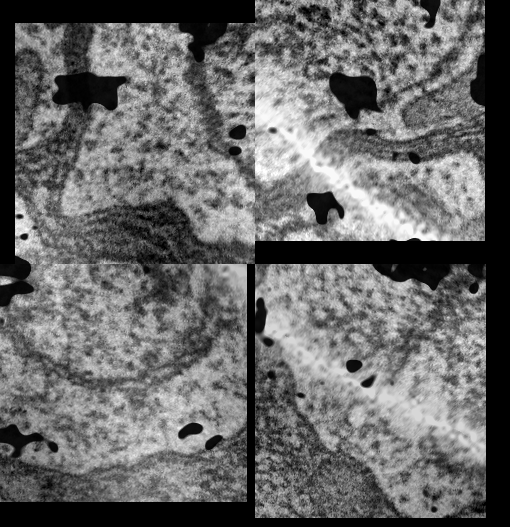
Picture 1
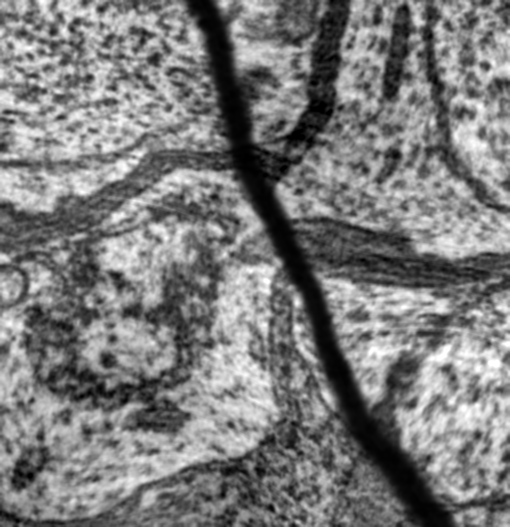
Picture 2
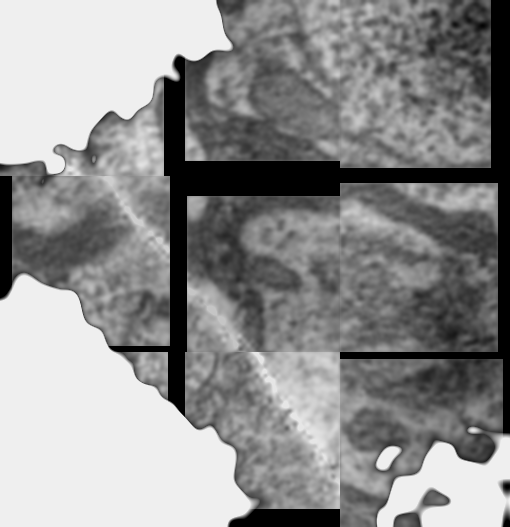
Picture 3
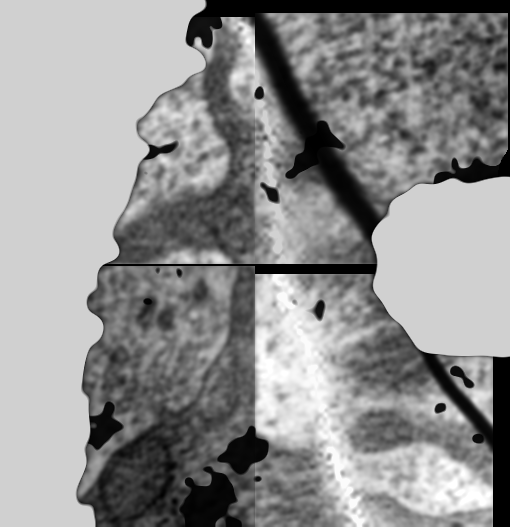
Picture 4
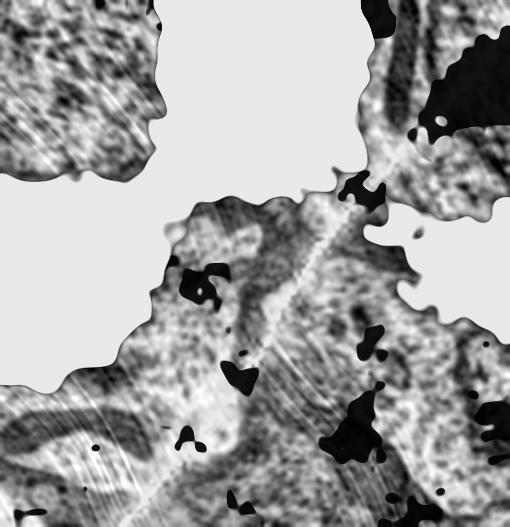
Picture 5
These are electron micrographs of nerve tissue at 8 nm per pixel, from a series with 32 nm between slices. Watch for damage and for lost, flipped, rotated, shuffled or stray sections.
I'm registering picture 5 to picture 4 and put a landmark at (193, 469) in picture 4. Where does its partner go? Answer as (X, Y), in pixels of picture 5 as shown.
(318, 466)

